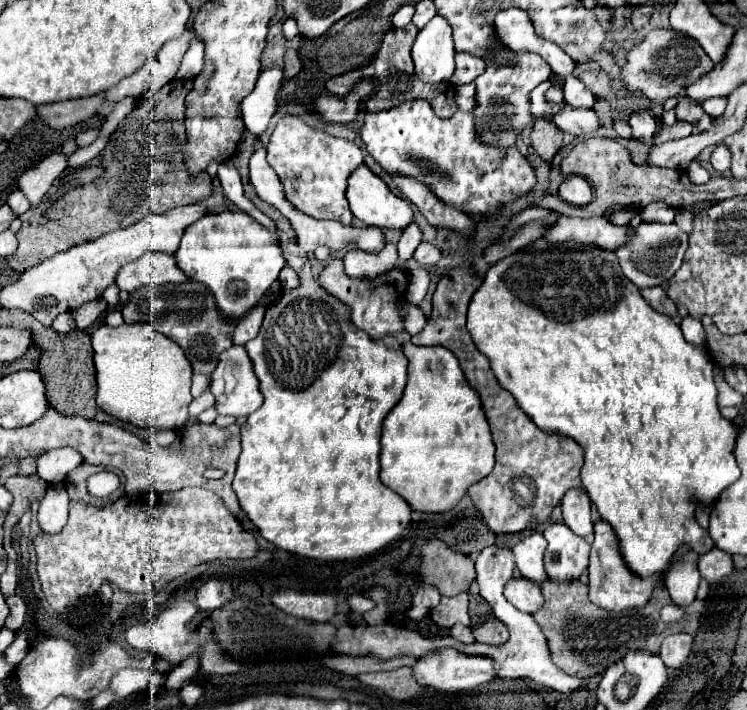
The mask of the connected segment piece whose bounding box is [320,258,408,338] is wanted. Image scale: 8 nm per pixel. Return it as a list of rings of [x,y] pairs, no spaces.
[[[334,258],[326,264],[326,268],[320,274],[320,286],[328,290],[332,296],[336,296],[340,302],[350,306],[352,310],[352,322],[354,326],[366,330],[374,338],[382,338],[386,334],[394,334],[402,330],[402,320],[400,320],[400,302],[404,300],[408,276],[404,270],[390,270],[374,280],[354,280],[344,274],[342,260]]]

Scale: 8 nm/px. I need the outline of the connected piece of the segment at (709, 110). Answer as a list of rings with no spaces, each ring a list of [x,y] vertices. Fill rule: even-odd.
[[[712,98],[712,100],[706,100],[702,104],[704,112],[710,116],[710,118],[720,118],[724,108],[726,108],[726,98]]]

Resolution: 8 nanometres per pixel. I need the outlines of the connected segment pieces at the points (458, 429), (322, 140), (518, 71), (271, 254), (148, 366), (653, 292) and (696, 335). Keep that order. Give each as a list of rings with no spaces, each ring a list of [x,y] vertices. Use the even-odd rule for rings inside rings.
[[[402,344],[408,358],[408,384],[400,402],[388,412],[382,426],[380,480],[390,490],[400,494],[412,510],[418,512],[450,512],[472,484],[482,480],[494,468],[494,442],[484,418],[478,394],[466,384],[464,372],[456,356],[444,346],[414,346]]]
[[[284,116],[270,136],[268,162],[276,170],[284,194],[294,208],[318,220],[338,220],[342,224],[352,222],[354,216],[346,200],[346,182],[364,162],[362,150],[354,142],[314,130],[296,116]]]
[[[498,38],[492,44],[488,44],[486,58],[486,72],[480,78],[476,78],[476,126],[482,140],[498,144],[500,148],[508,148],[516,144],[516,138],[520,136],[524,124],[532,120],[528,114],[528,94],[540,82],[546,82],[552,70],[542,56],[532,52],[512,52],[510,48],[504,48],[504,44],[500,44]]]
[[[220,212],[208,214],[190,224],[182,236],[176,252],[180,270],[206,284],[226,318],[242,318],[278,280],[280,270],[286,266],[278,238],[262,224],[252,220],[246,212]]]
[[[122,324],[118,328],[100,326],[91,335],[91,344],[94,351],[96,380],[98,380],[96,404],[106,414],[144,429],[184,428],[188,420],[188,406],[192,402],[190,394],[192,366],[176,342],[164,338],[160,332],[156,332],[156,328],[152,328],[152,324]]]
[[[656,286],[656,288],[644,288],[642,296],[648,300],[648,304],[654,310],[658,310],[662,314],[668,314],[670,318],[674,318],[678,314],[676,312],[676,304],[668,298],[668,294],[664,292],[664,288],[660,288],[660,286]]]
[[[684,316],[682,322],[680,322],[680,330],[682,330],[684,338],[686,338],[690,344],[704,346],[706,336],[704,336],[704,328],[702,328],[700,320],[696,320],[696,318],[692,318],[692,316]]]

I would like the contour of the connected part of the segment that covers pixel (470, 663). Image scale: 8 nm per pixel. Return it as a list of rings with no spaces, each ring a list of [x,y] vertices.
[[[452,648],[430,652],[412,666],[412,676],[418,684],[426,688],[434,688],[438,692],[460,692],[460,690],[472,690],[484,682],[490,682],[494,678],[492,662],[482,656],[464,656]]]

